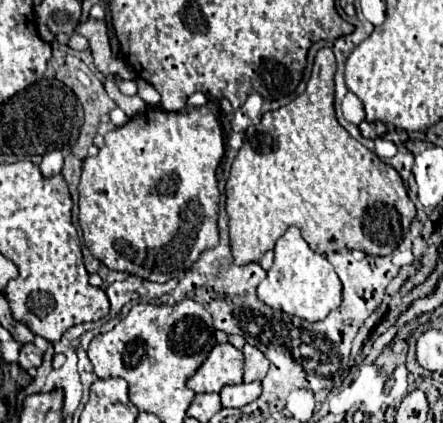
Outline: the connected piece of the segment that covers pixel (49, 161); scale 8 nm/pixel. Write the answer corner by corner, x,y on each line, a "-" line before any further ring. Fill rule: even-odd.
56,150
56,152
48,152
42,162
40,162
40,170
44,176
52,176
56,172
60,172
62,168
62,152

